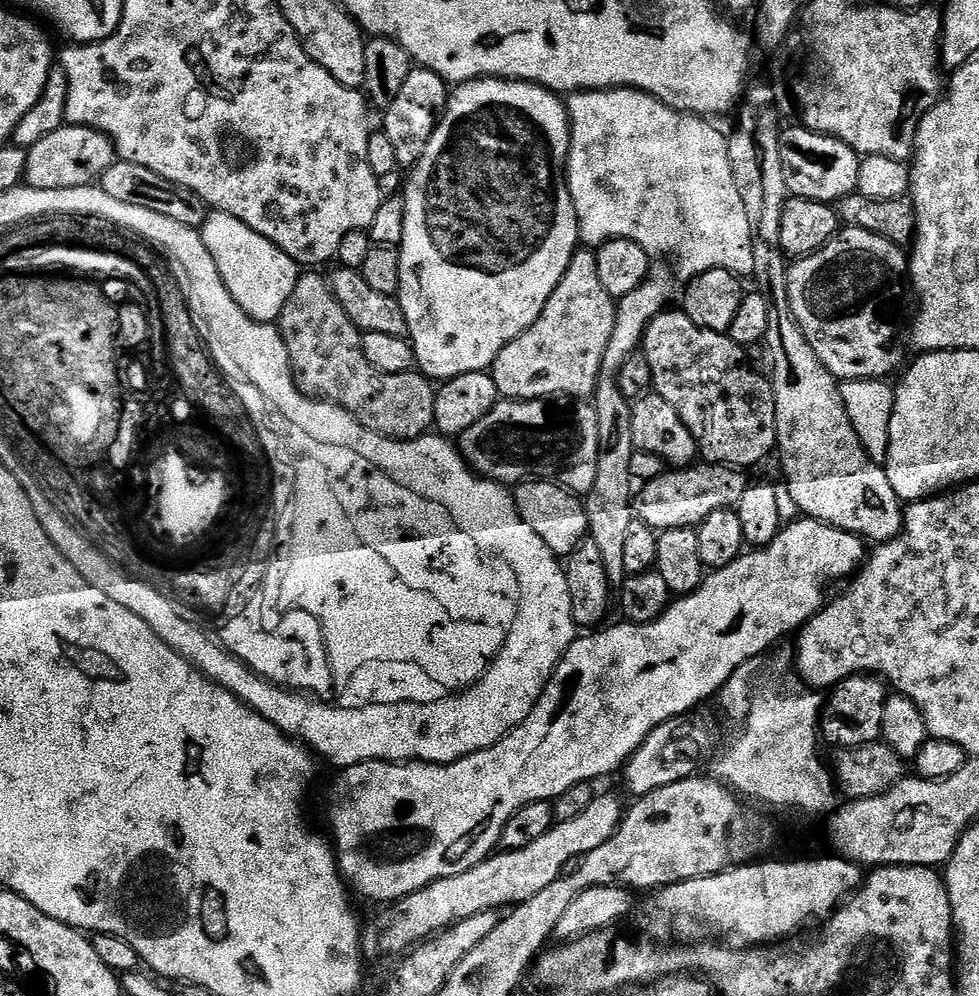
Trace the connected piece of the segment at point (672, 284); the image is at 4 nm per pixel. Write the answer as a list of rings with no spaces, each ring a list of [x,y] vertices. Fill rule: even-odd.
[[[656,262],[649,267],[638,290],[630,290],[630,294],[616,300],[614,334],[610,334],[610,346],[606,346],[606,354],[600,367],[600,381],[596,383],[594,403],[598,414],[600,457],[594,486],[590,486],[583,502],[588,519],[588,536],[602,554],[602,566],[612,582],[625,579],[622,549],[626,543],[626,530],[630,530],[634,519],[634,481],[630,474],[630,458],[634,451],[630,430],[632,404],[624,397],[622,390],[618,390],[616,376],[622,370],[622,362],[626,362],[626,358],[630,358],[643,345],[650,322],[654,322],[654,318],[658,318],[658,314],[662,314],[671,305],[668,303],[675,292],[677,295],[678,280],[673,269],[667,263]]]

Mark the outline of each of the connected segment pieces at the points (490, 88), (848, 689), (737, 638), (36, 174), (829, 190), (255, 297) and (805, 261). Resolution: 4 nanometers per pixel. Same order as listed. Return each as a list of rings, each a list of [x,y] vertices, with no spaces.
[[[485,78],[483,80],[467,80],[466,83],[451,89],[444,115],[440,117],[438,126],[426,145],[426,154],[411,169],[409,178],[402,188],[406,202],[406,226],[402,230],[400,253],[400,290],[398,299],[402,306],[402,314],[406,314],[408,327],[407,339],[412,342],[419,371],[433,382],[443,382],[458,378],[458,374],[471,372],[487,372],[498,354],[518,334],[525,332],[542,314],[550,294],[562,282],[562,274],[566,274],[566,266],[574,258],[580,244],[578,230],[578,214],[574,210],[574,202],[568,189],[568,151],[570,150],[570,122],[568,121],[568,105],[557,93],[543,88],[541,84],[531,84],[525,80],[501,80]]]
[[[871,674],[847,676],[838,681],[827,693],[822,704],[822,711],[818,721],[818,732],[830,743],[836,744],[837,749],[865,748],[867,744],[875,744],[881,739],[882,710],[886,706],[889,689],[883,679]]]
[[[796,518],[793,524],[785,523],[781,527],[780,533],[772,539],[772,543],[767,544],[765,548],[745,551],[734,562],[730,562],[730,566],[709,571],[701,584],[692,591],[691,596],[673,599],[665,612],[654,622],[649,624],[619,622],[620,624],[614,625],[613,628],[604,626],[591,634],[584,634],[573,640],[572,645],[565,650],[564,657],[558,662],[556,669],[552,671],[552,677],[548,679],[548,684],[542,690],[534,710],[530,710],[528,717],[515,730],[506,733],[494,746],[470,754],[452,764],[367,760],[361,764],[351,765],[351,767],[341,767],[339,769],[341,772],[337,774],[336,781],[332,784],[332,793],[328,796],[328,824],[332,827],[330,840],[334,845],[336,866],[340,870],[345,885],[353,893],[361,892],[368,900],[395,902],[404,896],[422,890],[428,884],[434,883],[435,880],[457,876],[478,866],[493,855],[500,841],[502,826],[506,826],[506,822],[510,822],[510,818],[514,814],[518,814],[518,810],[522,810],[522,806],[530,806],[530,802],[542,802],[543,800],[555,802],[559,796],[566,794],[566,790],[570,790],[570,786],[597,782],[596,780],[610,775],[611,772],[619,773],[655,728],[662,726],[668,720],[687,717],[691,713],[688,712],[691,708],[698,707],[703,700],[708,700],[711,696],[713,699],[739,668],[751,665],[755,661],[752,660],[755,656],[760,656],[767,648],[774,647],[783,636],[790,635],[789,637],[791,637],[793,634],[799,633],[804,624],[810,618],[817,616],[820,609],[824,607],[826,603],[824,588],[838,583],[839,580],[841,582],[847,581],[864,563],[866,559],[866,548],[864,552],[864,547],[866,544],[861,537],[850,534],[846,530],[838,530],[834,526],[823,524],[817,520]]]
[[[65,123],[63,128],[46,134],[42,142],[27,149],[23,183],[34,190],[70,190],[78,186],[92,186],[100,175],[116,163],[118,157],[112,140],[104,132],[86,126]]]
[[[797,126],[788,128],[779,133],[780,145],[778,146],[778,158],[782,164],[782,182],[785,193],[789,197],[798,200],[816,200],[819,204],[832,204],[844,196],[853,195],[856,192],[858,182],[858,170],[861,157],[846,142],[842,142],[833,136],[823,136],[821,132],[811,132],[808,128]]]
[[[209,211],[199,234],[206,242],[206,250],[210,250],[210,258],[214,258],[214,266],[218,266],[218,274],[222,274],[222,282],[226,282],[226,290],[230,290],[230,298],[234,298],[250,318],[263,324],[276,324],[282,306],[286,306],[290,294],[294,294],[294,286],[302,275],[301,265],[290,258],[290,254],[278,250],[274,242],[250,230],[246,222],[238,222],[238,218],[225,212]]]
[[[845,227],[814,254],[799,257],[796,264],[787,269],[788,310],[792,313],[800,333],[810,342],[818,362],[837,381],[883,381],[900,364],[904,356],[906,340],[900,337],[900,316],[896,311],[900,304],[892,300],[892,292],[900,288],[900,279],[906,276],[906,256],[897,245],[891,244],[870,230]]]

